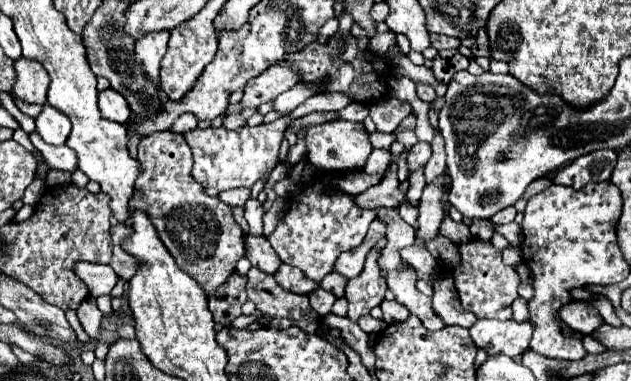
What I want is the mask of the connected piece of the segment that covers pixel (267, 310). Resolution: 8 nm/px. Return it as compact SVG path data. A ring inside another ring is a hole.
M251 268L247 274L247 300L255 302L255 308L259 312L259 324L265 328L277 328L277 330L285 330L291 326L297 326L301 330L305 330L307 334L315 334L319 328L319 314L311 308L309 298L305 294L293 294L283 290L273 276L263 274L257 268Z

